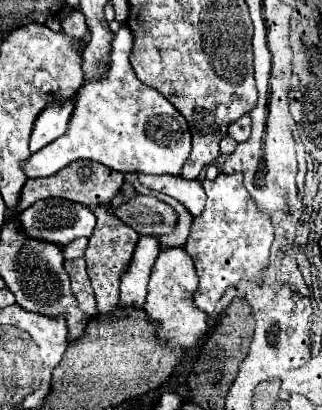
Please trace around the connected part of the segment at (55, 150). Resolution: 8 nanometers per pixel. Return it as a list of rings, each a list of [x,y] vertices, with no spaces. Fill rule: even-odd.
[[[122,26],[112,36],[106,76],[100,80],[84,82],[76,94],[76,102],[74,98],[66,100],[64,104],[52,102],[44,112],[40,112],[30,136],[30,152],[36,154],[32,154],[24,162],[24,172],[28,172],[26,176],[30,178],[54,176],[60,168],[64,168],[74,160],[96,160],[122,174],[178,176],[182,172],[182,164],[192,148],[188,124],[184,116],[158,90],[144,86],[136,78],[130,64],[132,40],[134,38],[130,30]]]

